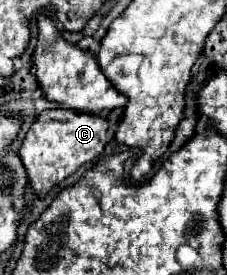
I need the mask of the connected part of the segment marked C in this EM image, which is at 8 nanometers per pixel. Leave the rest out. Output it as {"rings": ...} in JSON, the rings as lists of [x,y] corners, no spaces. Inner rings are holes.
{"rings":[[[44,110],[26,132],[18,156],[28,172],[28,184],[38,198],[44,198],[50,188],[74,174],[82,164],[92,162],[104,152],[108,138],[108,120],[96,114],[78,114],[74,110]]]}

